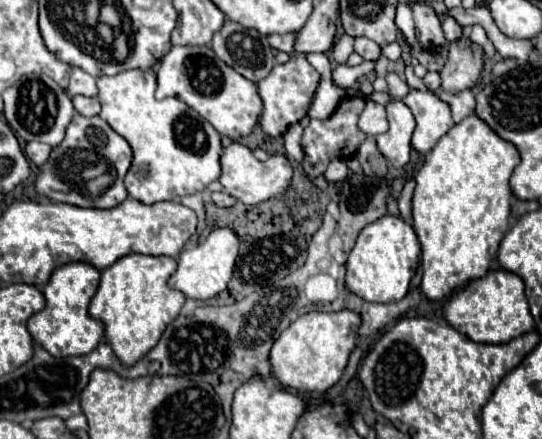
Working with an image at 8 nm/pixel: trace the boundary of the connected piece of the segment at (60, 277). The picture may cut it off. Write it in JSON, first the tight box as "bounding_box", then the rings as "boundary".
{"bounding_box":[28,263,104,357],"boundary":[[[68,263],[58,267],[50,281],[44,287],[46,307],[40,313],[34,313],[28,321],[28,333],[32,339],[42,345],[52,357],[76,357],[94,351],[104,335],[104,325],[90,317],[88,305],[94,297],[100,283],[100,273],[88,263]]]}

